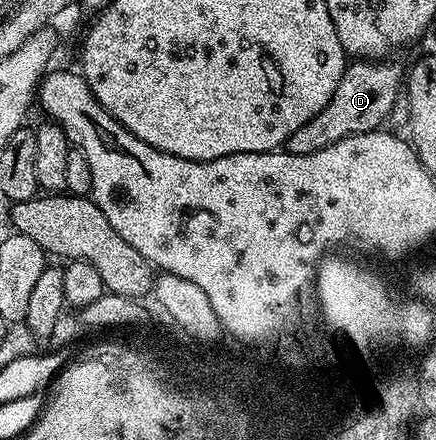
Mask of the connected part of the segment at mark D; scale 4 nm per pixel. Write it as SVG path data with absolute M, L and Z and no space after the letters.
M353 60L347 64L332 100L312 121L305 122L286 139L285 150L292 155L306 156L308 153L319 152L346 136L377 130L383 124L381 121L388 119L393 112L398 101L398 91L401 92L404 81L404 69L402 71L398 64L390 62L394 61Z

